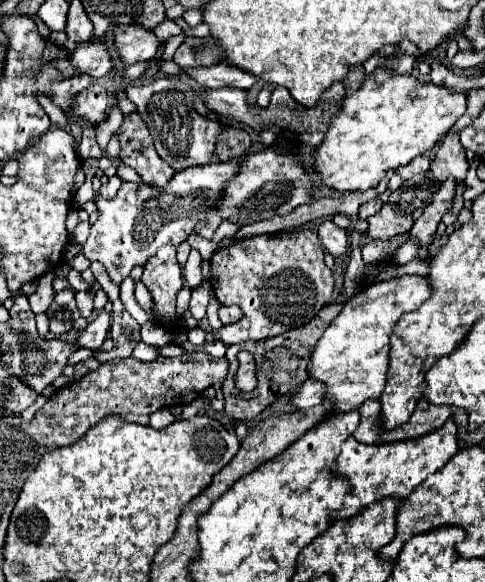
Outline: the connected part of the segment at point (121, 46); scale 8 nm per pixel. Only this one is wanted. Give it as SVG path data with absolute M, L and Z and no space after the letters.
M116 25L112 35L118 59L126 65L152 59L160 47L160 41L152 31L140 29L136 25Z

